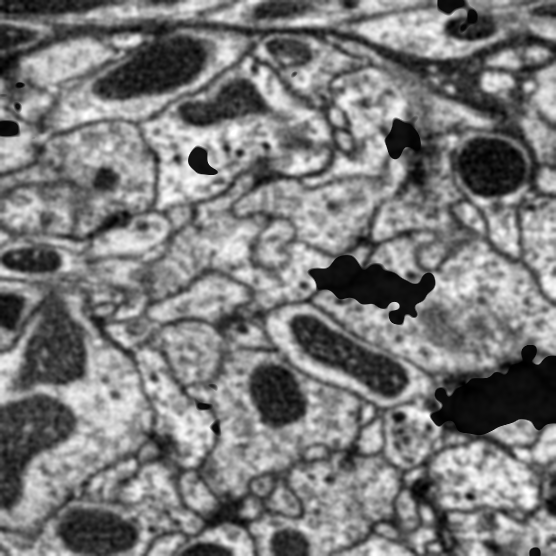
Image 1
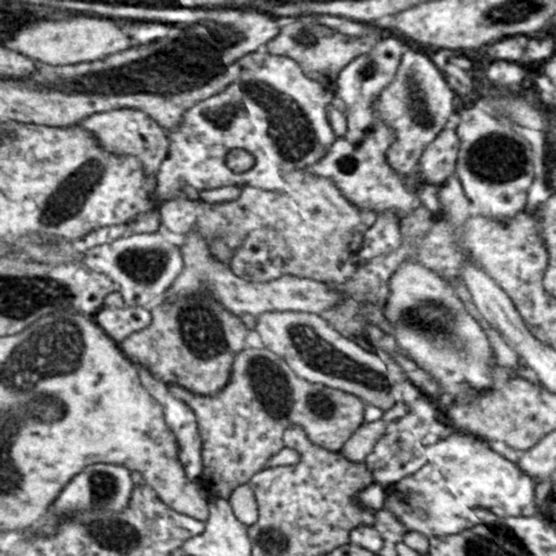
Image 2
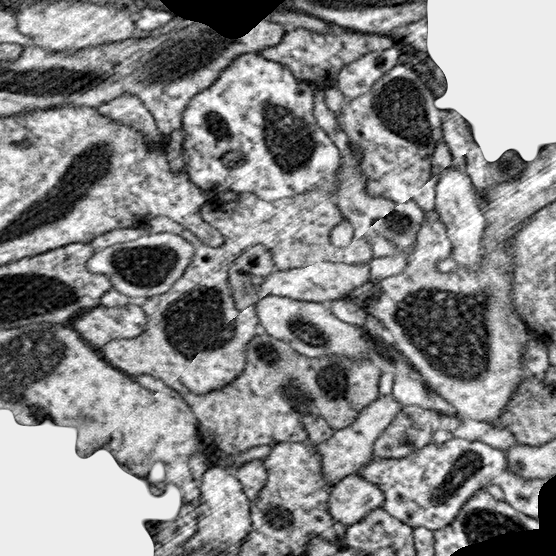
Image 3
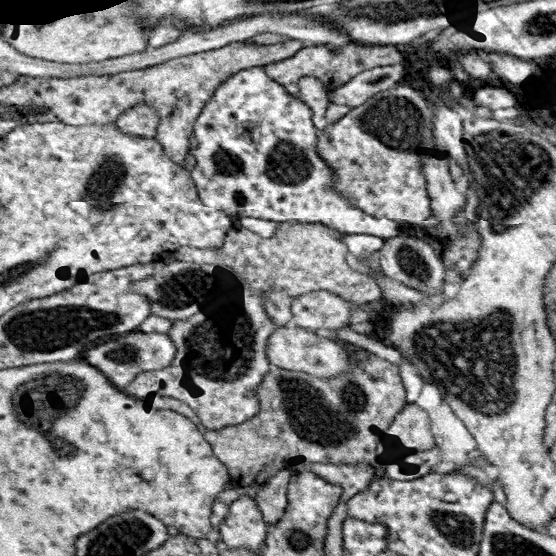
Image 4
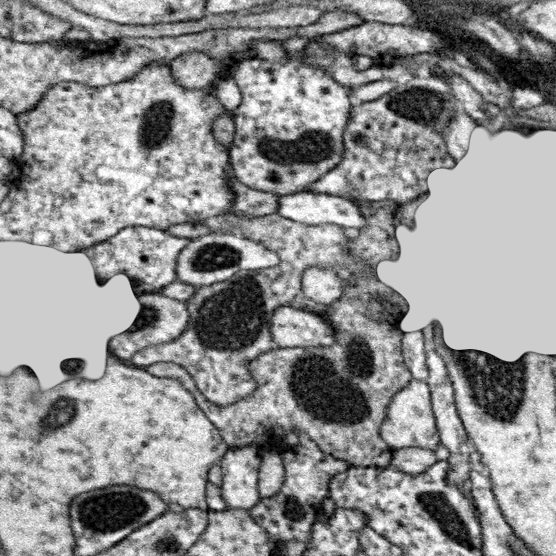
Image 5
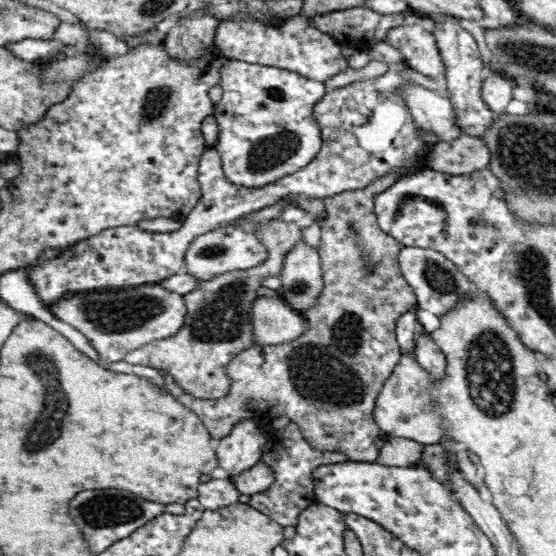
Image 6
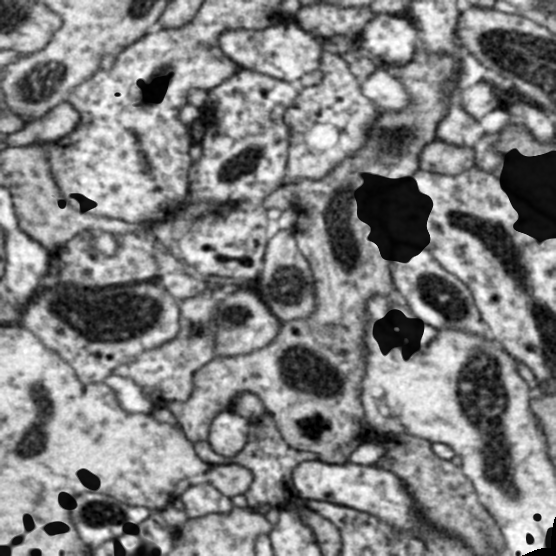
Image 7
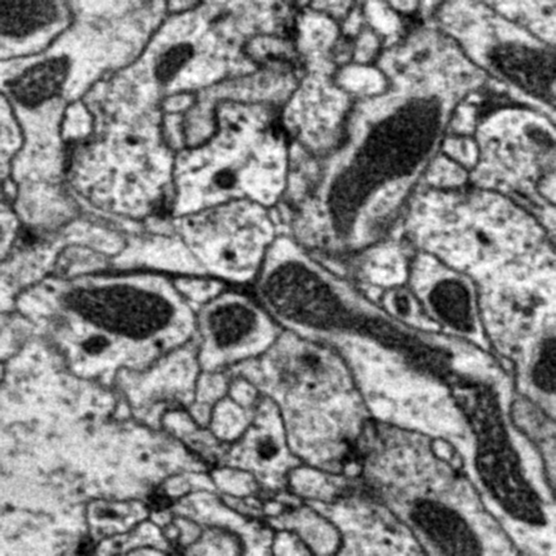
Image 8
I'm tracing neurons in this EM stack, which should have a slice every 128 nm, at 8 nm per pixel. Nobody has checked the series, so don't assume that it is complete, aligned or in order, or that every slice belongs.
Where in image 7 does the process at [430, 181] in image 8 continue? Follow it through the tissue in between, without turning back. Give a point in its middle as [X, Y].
[440, 157]

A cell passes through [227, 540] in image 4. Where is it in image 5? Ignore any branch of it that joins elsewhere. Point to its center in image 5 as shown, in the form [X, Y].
[242, 468]

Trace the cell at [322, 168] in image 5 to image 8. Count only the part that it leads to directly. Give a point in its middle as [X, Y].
[249, 158]

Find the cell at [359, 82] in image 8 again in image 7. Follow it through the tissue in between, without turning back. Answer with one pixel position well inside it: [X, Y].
[381, 85]

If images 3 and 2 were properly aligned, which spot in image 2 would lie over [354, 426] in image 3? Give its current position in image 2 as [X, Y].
[349, 439]

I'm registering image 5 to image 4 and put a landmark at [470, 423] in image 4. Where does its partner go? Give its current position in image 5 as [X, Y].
[472, 413]

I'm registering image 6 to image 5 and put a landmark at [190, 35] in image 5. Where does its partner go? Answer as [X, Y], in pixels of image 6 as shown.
[169, 32]

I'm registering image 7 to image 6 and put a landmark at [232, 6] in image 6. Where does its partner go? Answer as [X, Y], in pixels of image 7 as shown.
[215, 4]

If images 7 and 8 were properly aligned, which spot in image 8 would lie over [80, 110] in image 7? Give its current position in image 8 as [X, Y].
[81, 110]

